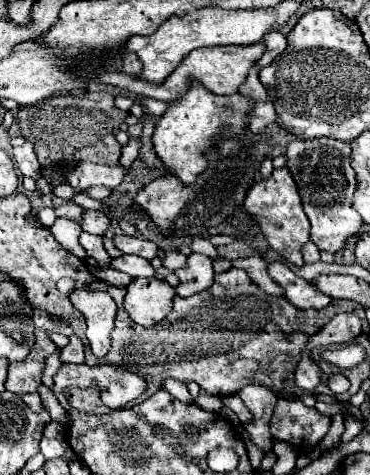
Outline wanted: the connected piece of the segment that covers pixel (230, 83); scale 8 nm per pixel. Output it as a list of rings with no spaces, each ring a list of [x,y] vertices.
[[[255,43],[255,45],[235,45],[235,47],[201,47],[201,49],[193,49],[179,65],[177,69],[165,79],[163,85],[147,85],[145,81],[139,79],[131,79],[127,75],[121,73],[109,73],[107,77],[103,77],[103,83],[121,87],[121,89],[129,89],[137,95],[145,95],[145,97],[153,97],[159,101],[177,101],[179,97],[183,97],[183,93],[187,93],[187,87],[193,81],[199,81],[207,91],[215,93],[215,95],[233,95],[237,93],[239,85],[245,81],[247,71],[251,69],[251,65],[255,61],[259,61],[259,57],[263,55],[263,43]]]

